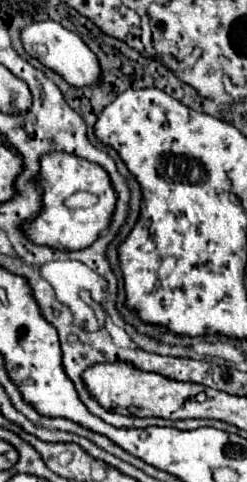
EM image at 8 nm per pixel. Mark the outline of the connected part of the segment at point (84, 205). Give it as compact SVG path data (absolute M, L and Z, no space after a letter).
M49 152L39 160L37 182L43 190L41 212L19 226L33 244L71 252L91 246L97 236L107 230L117 194L113 192L111 180L105 176L105 170L99 164L81 160L67 152Z

